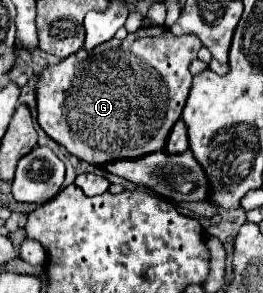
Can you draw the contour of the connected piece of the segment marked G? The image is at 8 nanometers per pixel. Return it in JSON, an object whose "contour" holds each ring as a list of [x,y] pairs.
{"contour":[[[147,26],[135,34],[127,34],[125,40],[113,38],[93,50],[79,50],[77,54],[71,54],[71,58],[47,66],[37,74],[37,122],[45,134],[69,154],[95,166],[159,152],[165,146],[171,126],[183,112],[193,80],[189,64],[197,58],[199,48],[199,38],[193,34],[173,36],[163,26]]]}

